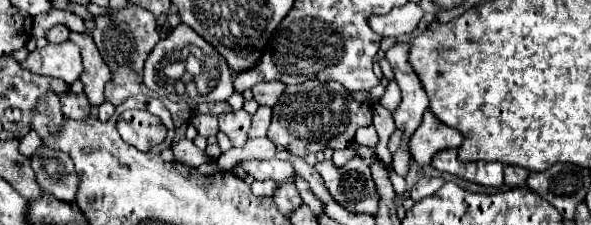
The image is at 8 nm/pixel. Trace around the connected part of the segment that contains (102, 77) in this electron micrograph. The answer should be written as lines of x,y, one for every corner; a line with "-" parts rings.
69,33
69,41
73,41
79,49
81,49
81,57
83,57
83,73
81,73
81,81
83,81
83,91
87,95
87,99
91,101
91,105
101,105
103,99
103,87
105,83
111,79
111,71
107,69
105,61
101,59
93,37
89,33

